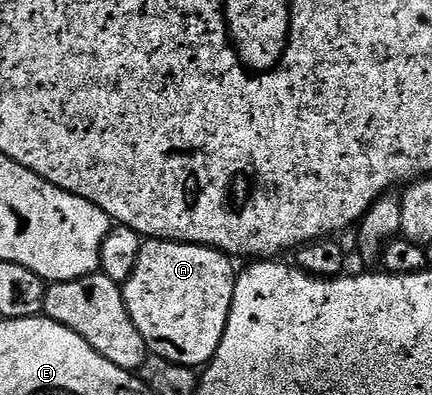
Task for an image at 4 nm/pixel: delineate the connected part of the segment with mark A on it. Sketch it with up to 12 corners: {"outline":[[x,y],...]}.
{"outline":[[144,239],[123,301],[150,355],[196,370],[237,275],[218,248]]}

